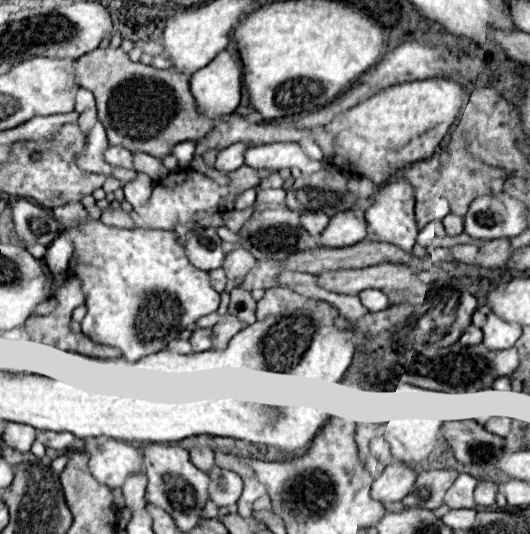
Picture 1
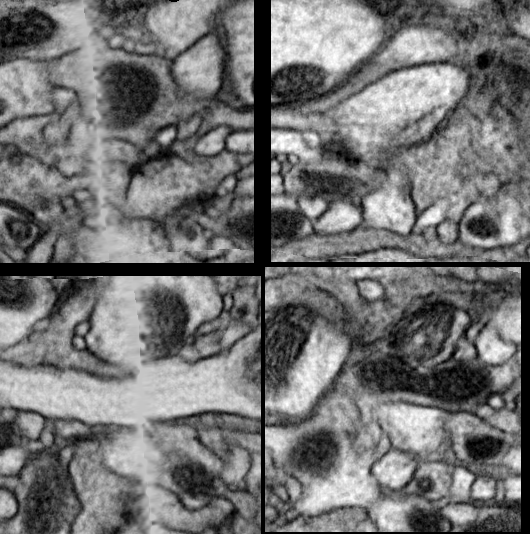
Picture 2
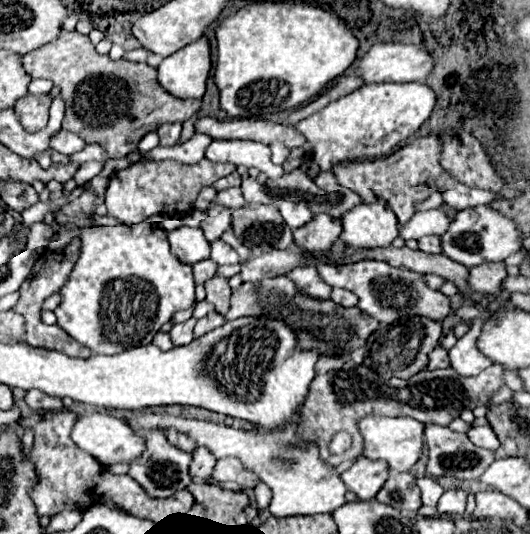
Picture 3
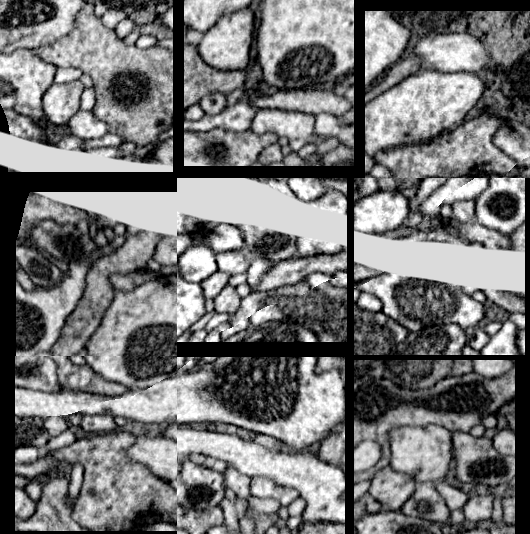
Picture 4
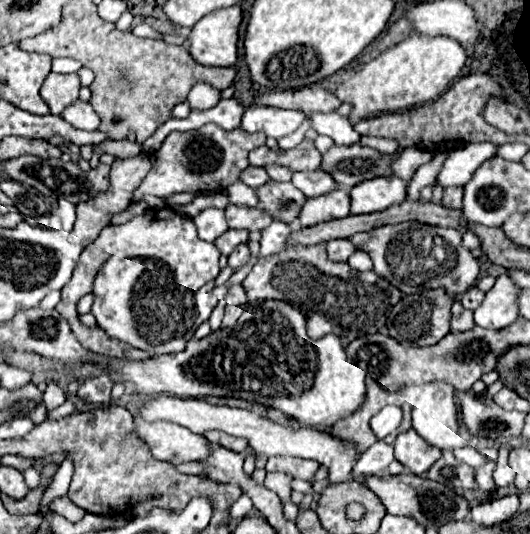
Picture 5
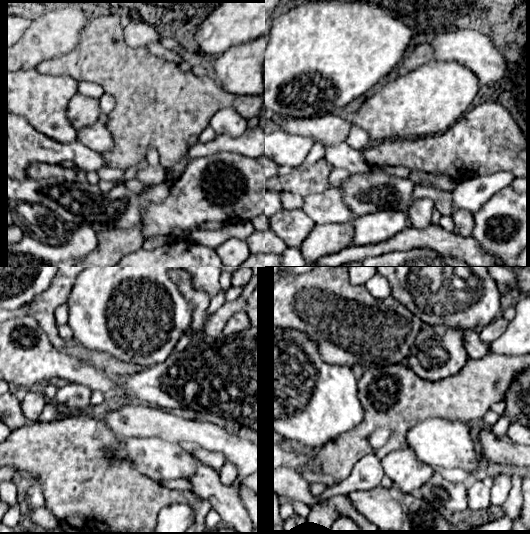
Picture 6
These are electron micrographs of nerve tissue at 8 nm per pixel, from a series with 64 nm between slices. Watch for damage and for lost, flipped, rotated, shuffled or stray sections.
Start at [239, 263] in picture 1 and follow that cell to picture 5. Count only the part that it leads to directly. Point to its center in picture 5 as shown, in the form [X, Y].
[238, 217]

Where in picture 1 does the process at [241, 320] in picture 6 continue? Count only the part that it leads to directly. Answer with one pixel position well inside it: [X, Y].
[222, 333]

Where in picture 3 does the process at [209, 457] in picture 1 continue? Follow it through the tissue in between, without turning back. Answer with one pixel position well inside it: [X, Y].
[181, 442]

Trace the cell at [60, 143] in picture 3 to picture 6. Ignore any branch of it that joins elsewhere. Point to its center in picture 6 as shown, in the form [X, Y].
[97, 138]

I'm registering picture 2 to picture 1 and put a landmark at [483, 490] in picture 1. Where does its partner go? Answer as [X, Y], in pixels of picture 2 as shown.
[481, 485]

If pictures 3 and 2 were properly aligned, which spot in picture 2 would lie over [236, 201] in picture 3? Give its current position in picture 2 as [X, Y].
[276, 188]

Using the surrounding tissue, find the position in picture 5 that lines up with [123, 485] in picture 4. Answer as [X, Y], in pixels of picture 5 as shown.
[118, 465]

